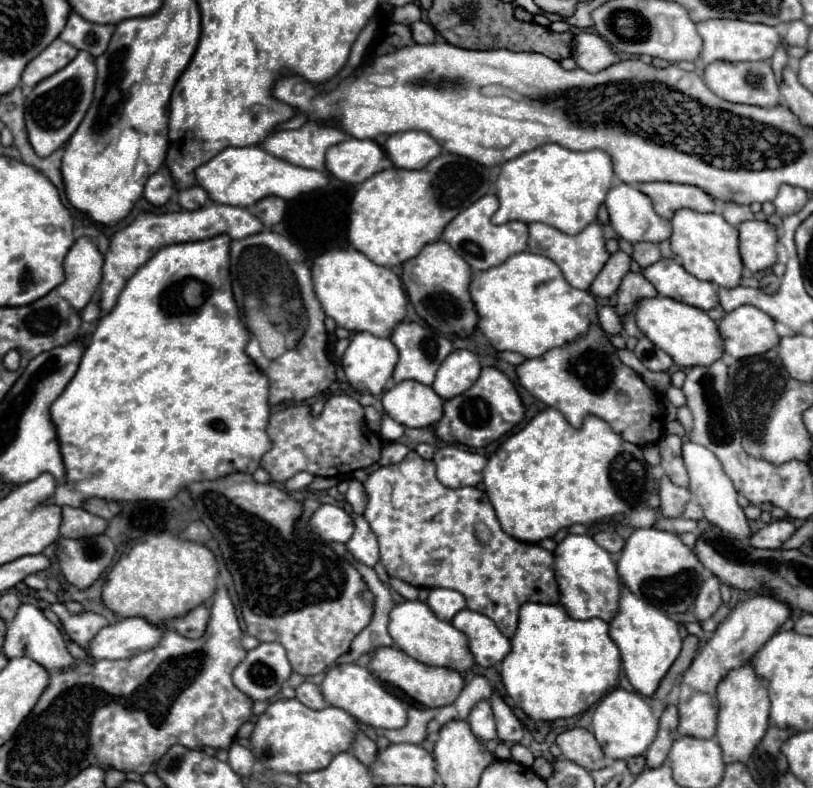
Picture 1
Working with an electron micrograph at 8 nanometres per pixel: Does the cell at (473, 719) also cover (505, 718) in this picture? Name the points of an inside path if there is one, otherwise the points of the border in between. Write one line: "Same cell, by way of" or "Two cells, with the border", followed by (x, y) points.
Two cells, with the border (489, 701), (494, 713), (498, 742)

